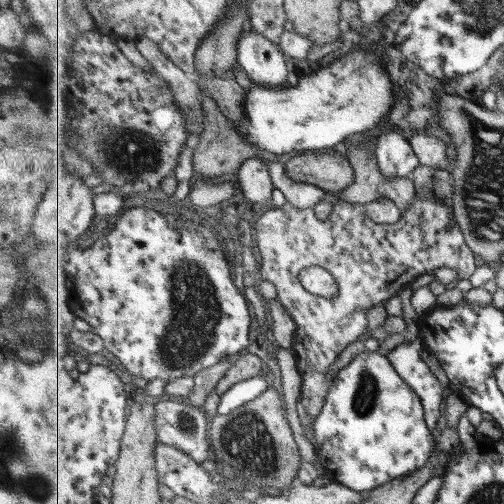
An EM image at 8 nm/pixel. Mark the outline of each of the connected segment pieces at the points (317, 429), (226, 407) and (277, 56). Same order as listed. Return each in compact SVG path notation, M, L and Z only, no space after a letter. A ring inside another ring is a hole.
M377 351L361 352L356 356L347 366L338 371L332 381L332 385L329 388L329 394L327 394L327 402L323 406L323 412L317 416L317 420L313 421L313 429L315 433L317 445L317 456L319 457L320 463L328 471L328 475L331 479L338 481L339 483L357 490L357 492L370 491L377 486L390 483L391 480L399 479L401 476L411 474L423 468L427 462L429 462L433 452L437 450L437 442L435 436L433 436L434 430L429 428L426 421L426 412L423 406L421 397L418 392L412 389L410 385L397 373L394 364L390 360L389 356L385 353Z
M261 376L239 382L219 396L220 401L216 412L223 415L231 414L233 410L237 410L245 403L255 400L265 391L267 391L267 382Z
M245 28L241 34L238 62L252 82L267 88L293 83L293 66L279 47Z

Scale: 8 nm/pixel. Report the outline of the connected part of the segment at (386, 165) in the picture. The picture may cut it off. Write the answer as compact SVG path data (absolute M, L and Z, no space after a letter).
M389 131L378 138L376 154L381 174L387 180L405 178L421 164L410 140L394 131Z

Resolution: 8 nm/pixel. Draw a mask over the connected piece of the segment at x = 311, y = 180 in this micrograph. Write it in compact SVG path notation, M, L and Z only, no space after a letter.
M334 152L301 153L284 166L287 175L295 182L313 184L323 191L342 192L355 182L355 171L349 158Z

